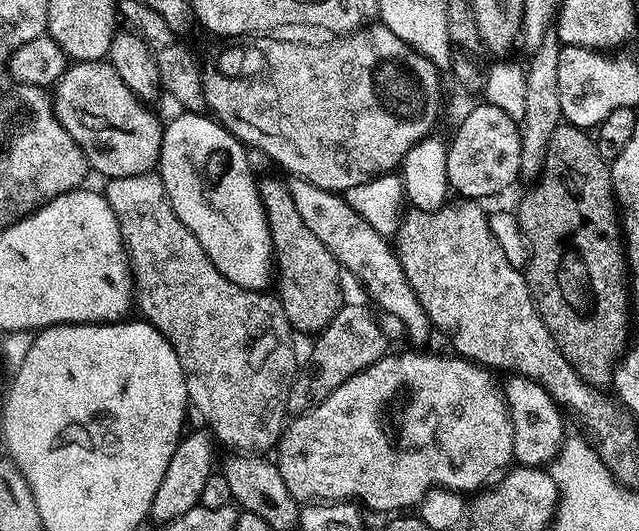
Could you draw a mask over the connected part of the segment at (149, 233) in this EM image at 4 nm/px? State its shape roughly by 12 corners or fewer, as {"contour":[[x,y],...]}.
{"contour":[[159,174],[113,179],[145,320],[240,453],[280,442],[279,298],[229,281]]}

